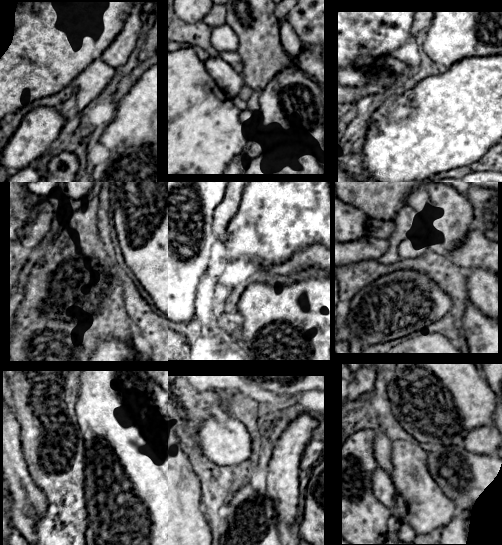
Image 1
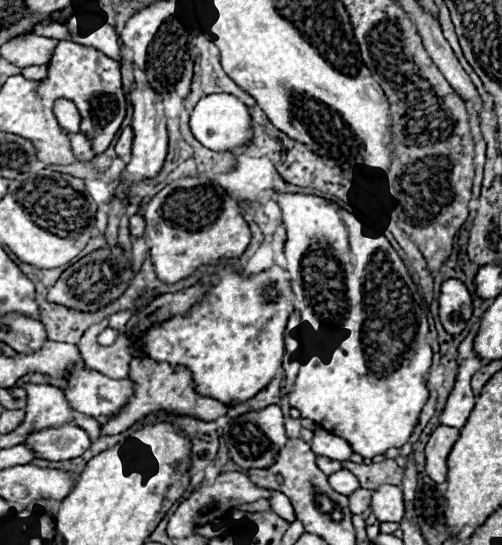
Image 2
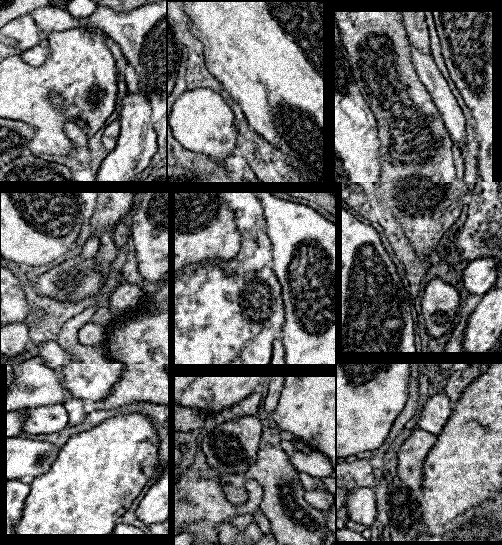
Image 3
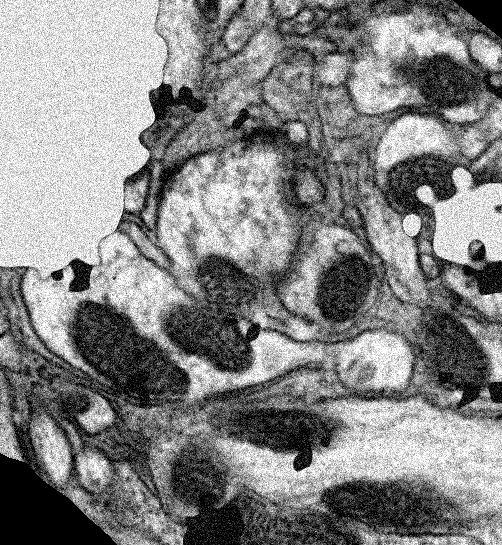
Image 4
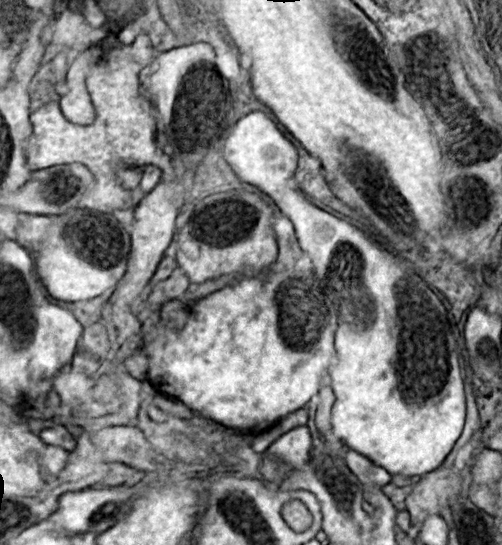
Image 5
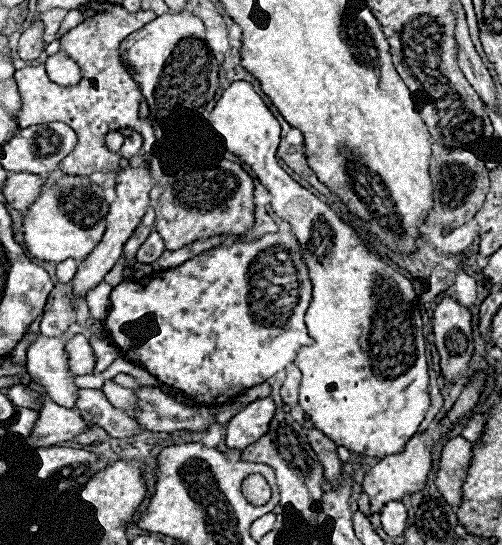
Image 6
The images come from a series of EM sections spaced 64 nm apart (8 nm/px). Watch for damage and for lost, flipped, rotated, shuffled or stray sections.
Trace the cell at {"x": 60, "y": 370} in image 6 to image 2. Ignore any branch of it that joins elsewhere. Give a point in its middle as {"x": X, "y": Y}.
{"x": 24, "y": 335}

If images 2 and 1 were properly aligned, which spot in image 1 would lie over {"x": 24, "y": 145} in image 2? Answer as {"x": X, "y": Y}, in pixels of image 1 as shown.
{"x": 430, "y": 467}

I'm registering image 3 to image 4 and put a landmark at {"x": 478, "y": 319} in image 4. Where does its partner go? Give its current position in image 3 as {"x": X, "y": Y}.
{"x": 124, "y": 65}

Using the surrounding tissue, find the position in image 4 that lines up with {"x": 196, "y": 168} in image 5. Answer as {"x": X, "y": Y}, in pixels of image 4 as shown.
{"x": 404, "y": 306}

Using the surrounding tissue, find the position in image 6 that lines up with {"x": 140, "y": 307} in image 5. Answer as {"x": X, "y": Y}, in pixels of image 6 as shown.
{"x": 112, "y": 271}

